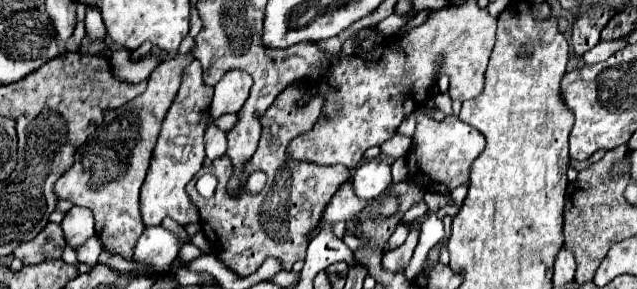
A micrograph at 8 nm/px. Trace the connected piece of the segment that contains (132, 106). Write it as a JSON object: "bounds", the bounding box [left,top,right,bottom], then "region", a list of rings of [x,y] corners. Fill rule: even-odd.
{"bounds":[54,53,192,263],"region":[[[178,53],[176,57],[160,61],[160,65],[148,77],[148,89],[122,105],[118,111],[106,113],[102,125],[76,149],[74,165],[54,185],[58,199],[66,199],[94,213],[96,235],[104,249],[118,253],[130,263],[134,263],[132,255],[136,241],[146,229],[140,213],[140,187],[150,165],[152,149],[156,147],[156,139],[160,135],[160,125],[174,103],[184,67],[192,61],[192,53]]]}

